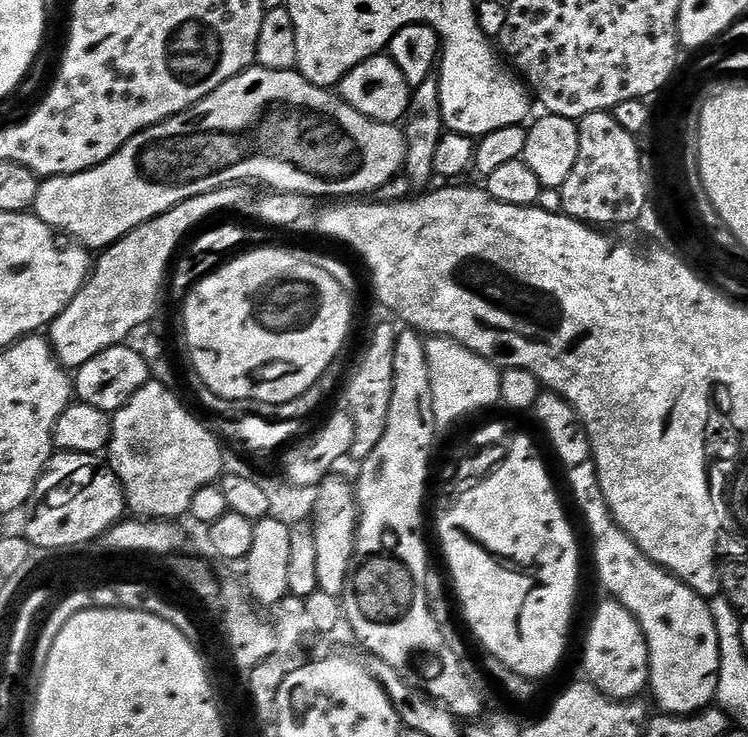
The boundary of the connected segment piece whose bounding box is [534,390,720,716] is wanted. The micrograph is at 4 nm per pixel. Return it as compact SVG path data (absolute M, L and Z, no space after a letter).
M547 390L541 391L538 402L534 409L534 417L538 423L544 427L544 432L548 435L548 440L552 443L552 448L556 451L556 456L560 459L560 464L564 467L564 476L568 479L568 484L572 487L572 496L576 499L576 504L580 507L580 512L584 515L584 520L588 523L588 532L592 535L592 560L596 563L596 576L600 579L600 584L605 588L607 595L613 600L617 600L642 626L642 634L648 643L648 653L650 654L650 692L656 695L656 704L661 713L669 716L694 716L697 712L704 711L705 708L713 707L718 690L718 678L720 677L720 647L718 646L718 630L712 617L712 605L703 596L686 582L682 582L674 574L670 574L661 564L654 561L618 526L606 498L602 494L602 486L596 461L592 459L592 444L588 440L588 435L584 429L583 422L578 418L574 406L566 402L556 392Z

